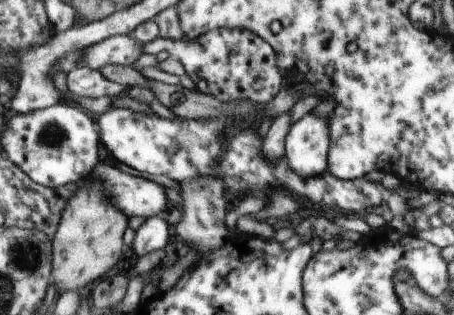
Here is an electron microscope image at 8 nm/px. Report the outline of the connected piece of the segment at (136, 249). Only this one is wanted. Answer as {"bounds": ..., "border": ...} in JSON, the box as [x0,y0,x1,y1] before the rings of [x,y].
{"bounds":[128,217,170,256],"border":[[[150,217],[135,232],[133,243],[128,249],[129,253],[138,256],[146,256],[154,250],[162,250],[170,240],[168,224],[161,217]]]}

